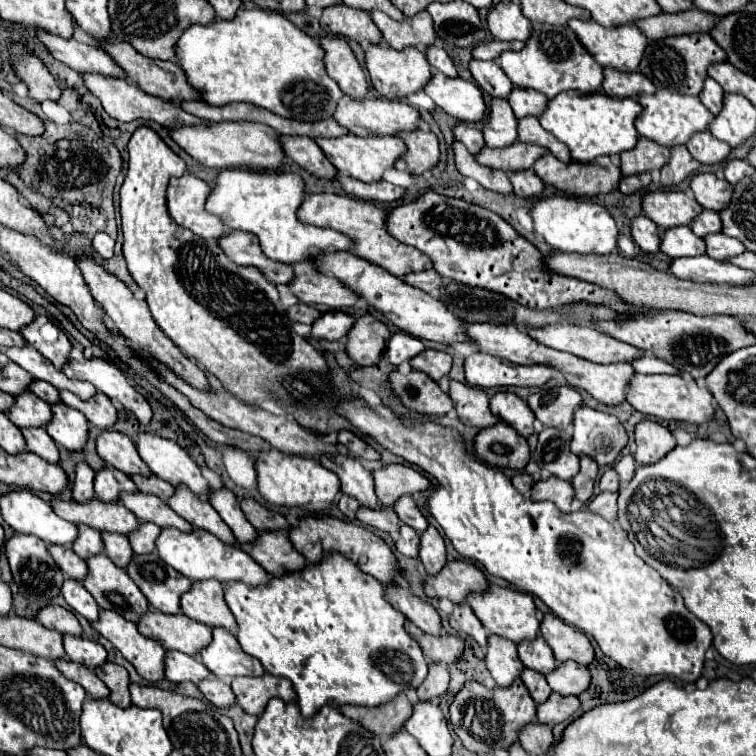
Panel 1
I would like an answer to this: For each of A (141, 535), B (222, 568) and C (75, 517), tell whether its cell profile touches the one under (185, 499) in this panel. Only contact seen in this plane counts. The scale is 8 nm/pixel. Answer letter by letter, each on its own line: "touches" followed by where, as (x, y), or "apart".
A: apart
B: touches (214, 535)
C: apart

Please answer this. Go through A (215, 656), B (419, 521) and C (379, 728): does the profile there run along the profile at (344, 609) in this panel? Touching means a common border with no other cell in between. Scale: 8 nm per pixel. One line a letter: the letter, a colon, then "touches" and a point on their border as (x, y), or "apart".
A: touches (249, 654)
B: apart
C: touches (372, 706)

